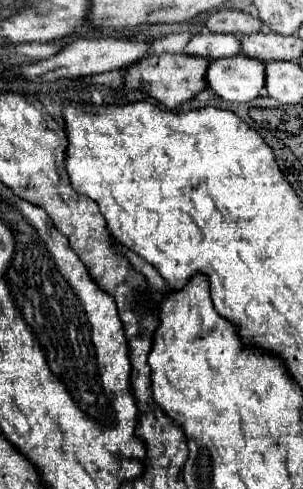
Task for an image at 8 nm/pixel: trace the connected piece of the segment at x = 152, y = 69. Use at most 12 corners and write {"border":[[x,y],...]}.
{"border":[[147,56],[125,90],[177,108],[207,88],[207,58]]}

